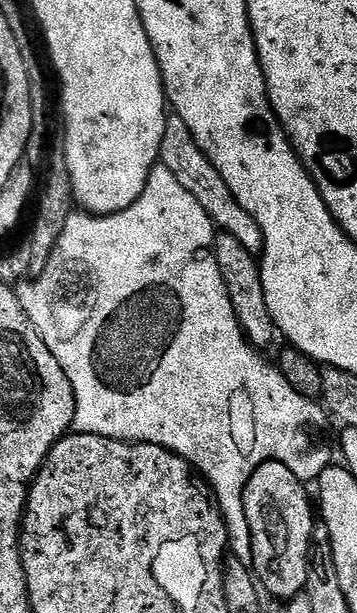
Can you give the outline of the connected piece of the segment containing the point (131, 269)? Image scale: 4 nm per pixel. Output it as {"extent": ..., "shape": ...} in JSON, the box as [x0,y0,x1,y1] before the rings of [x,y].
{"extent":[17,162,331,566],"shape":[[[160,162],[150,171],[148,182],[144,186],[144,194],[128,206],[128,210],[120,210],[116,214],[96,216],[85,210],[75,211],[64,226],[64,234],[56,242],[48,262],[42,273],[17,285],[18,301],[28,314],[32,326],[40,334],[44,346],[52,350],[56,362],[68,374],[68,382],[72,382],[72,390],[76,398],[76,414],[74,415],[75,433],[84,436],[103,436],[109,440],[125,440],[128,444],[155,444],[176,453],[190,463],[190,467],[210,485],[212,495],[222,511],[226,523],[228,548],[233,559],[247,566],[253,565],[252,538],[248,530],[248,518],[244,514],[244,490],[248,486],[248,478],[261,464],[269,460],[280,462],[292,470],[300,478],[317,481],[325,468],[331,467],[330,452],[326,448],[313,448],[310,436],[306,433],[306,424],[322,424],[328,420],[328,413],[318,400],[306,400],[292,386],[288,386],[288,378],[273,363],[265,360],[263,353],[255,348],[242,332],[236,312],[232,310],[232,298],[228,298],[228,290],[224,286],[224,278],[220,274],[220,266],[216,262],[213,249],[216,225],[210,215],[176,182],[176,174],[168,170]]]}

